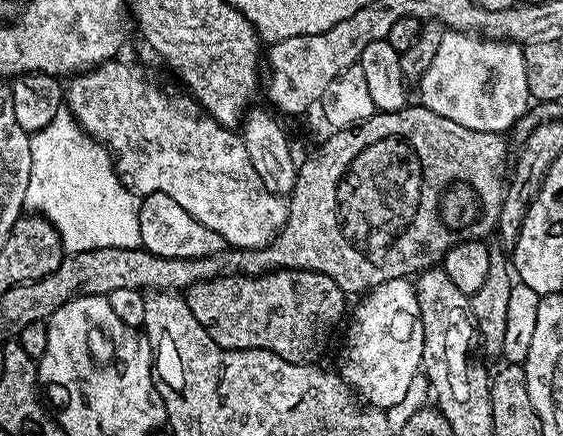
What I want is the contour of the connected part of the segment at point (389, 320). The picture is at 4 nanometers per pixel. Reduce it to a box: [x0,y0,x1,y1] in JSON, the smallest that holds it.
[342,278,424,409]

